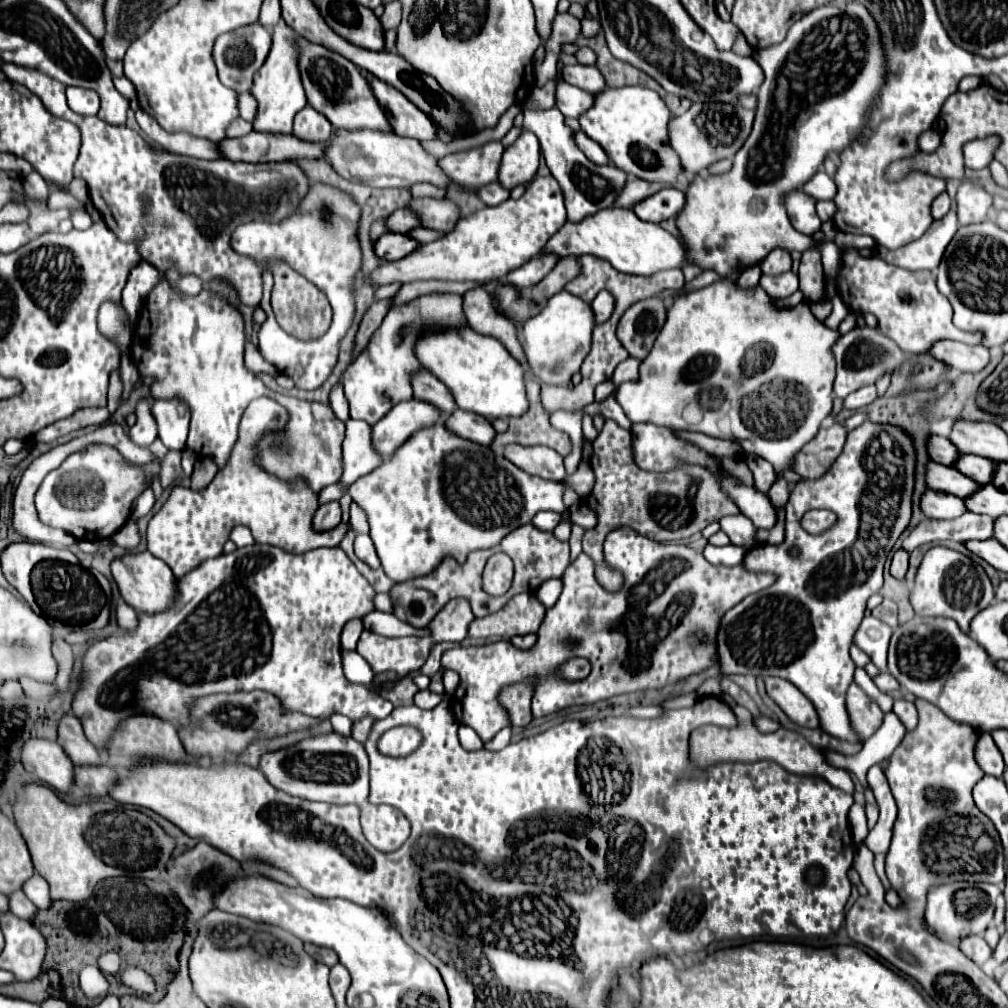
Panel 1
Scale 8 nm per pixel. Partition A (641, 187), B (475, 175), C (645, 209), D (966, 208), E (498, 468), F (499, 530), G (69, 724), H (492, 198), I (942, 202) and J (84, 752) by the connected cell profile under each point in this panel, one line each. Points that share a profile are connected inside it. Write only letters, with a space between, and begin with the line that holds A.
A
B
C
D
E F
G J
H
I

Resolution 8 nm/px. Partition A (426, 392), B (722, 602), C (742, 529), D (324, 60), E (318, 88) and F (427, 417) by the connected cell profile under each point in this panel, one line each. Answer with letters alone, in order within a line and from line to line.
A
B
C
D E
F

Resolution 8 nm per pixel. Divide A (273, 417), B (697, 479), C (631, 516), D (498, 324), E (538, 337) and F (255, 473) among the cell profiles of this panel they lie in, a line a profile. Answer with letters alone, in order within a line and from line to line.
A F
B C
D
E

